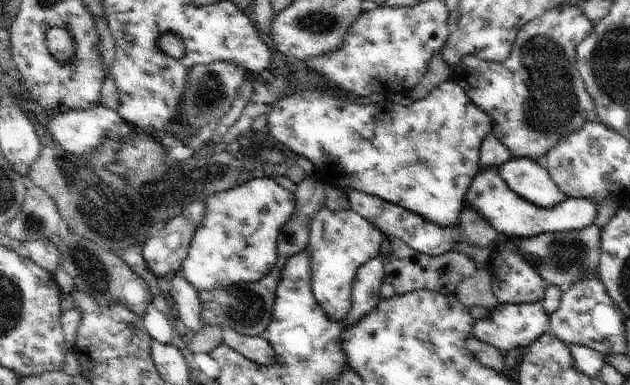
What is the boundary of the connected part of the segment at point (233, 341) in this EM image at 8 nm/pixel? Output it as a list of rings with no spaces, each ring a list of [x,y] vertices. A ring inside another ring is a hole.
[[[221,327],[223,332],[223,344],[230,346],[232,350],[239,352],[248,360],[260,364],[260,366],[274,366],[276,364],[276,352],[266,338],[262,335],[251,337],[243,335],[231,328]]]

